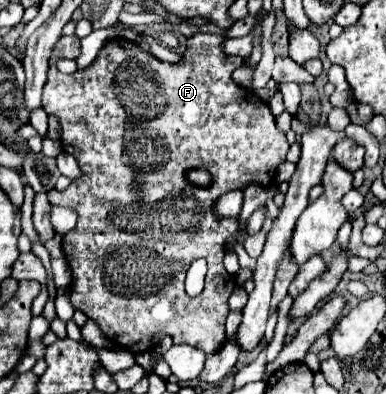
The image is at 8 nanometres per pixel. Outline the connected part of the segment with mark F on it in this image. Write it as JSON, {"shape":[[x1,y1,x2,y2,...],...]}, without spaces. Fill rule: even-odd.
{"shape":[[82,19,76,24,76,36,61,38,49,60,43,108,29,118,31,126,45,138,47,114,59,116,63,124,61,144,65,152,75,156,81,168,81,176,69,188,63,192,47,192,53,206,73,208,79,214,77,226,63,238,63,252,73,270,73,284,69,286,71,304,93,318,111,342,133,354,151,352,165,336,171,336,175,344,189,344,205,354,213,354,225,342,227,300,235,288,235,278,227,274,223,256,227,238,239,228,239,222,223,222,217,218,215,202,225,192,245,188,249,182,271,186,277,166,285,160,289,142,277,130,269,106,253,96,251,90,233,84,231,74,243,58,223,54,223,36,193,34,187,38,187,52,175,64,147,54,137,42,115,38,99,50,87,68,75,74,61,74,57,60,77,58,81,54,79,38,91,32,92,24],[199,166,213,172,213,184,207,188,193,186,185,178,189,168],[195,258,205,258,209,272,203,292,189,296,185,292,185,272]]}

